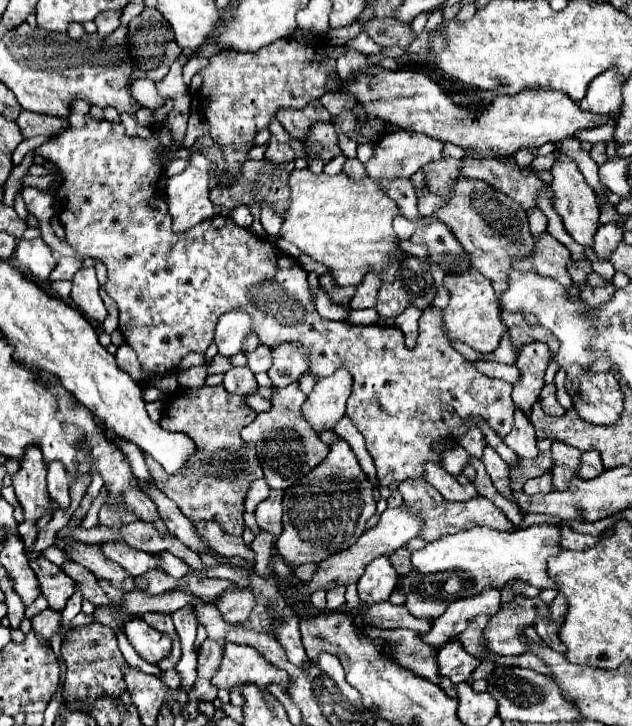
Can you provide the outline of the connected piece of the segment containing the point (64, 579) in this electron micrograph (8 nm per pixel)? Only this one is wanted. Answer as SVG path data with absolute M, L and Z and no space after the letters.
M45 557L31 559L29 565L37 573L37 579L41 583L41 591L49 609L59 611L59 605L66 605L69 597L73 595L75 582L61 567L51 563Z

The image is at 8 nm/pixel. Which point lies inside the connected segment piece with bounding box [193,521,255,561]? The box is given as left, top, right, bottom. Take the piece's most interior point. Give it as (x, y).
(219, 541)

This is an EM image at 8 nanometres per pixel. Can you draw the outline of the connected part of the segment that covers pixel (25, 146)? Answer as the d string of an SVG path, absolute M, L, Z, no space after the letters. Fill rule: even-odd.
M35 136L31 138L25 138L17 147L15 152L13 153L12 156L12 162L13 166L19 165L24 156L28 153L33 151L35 148L38 146L42 145L43 143L49 141L52 137L51 136Z

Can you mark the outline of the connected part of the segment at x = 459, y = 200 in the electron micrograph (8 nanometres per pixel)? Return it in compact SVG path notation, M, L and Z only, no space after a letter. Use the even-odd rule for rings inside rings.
M461 177L451 189L449 205L439 209L435 215L449 225L455 239L469 253L471 265L493 281L493 289L501 301L501 293L505 293L509 285L507 279L511 261L527 257L529 249L533 249L533 237L525 211L521 211L521 207L511 197L499 193L489 183Z

